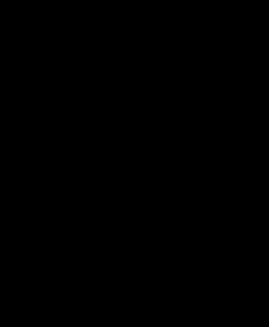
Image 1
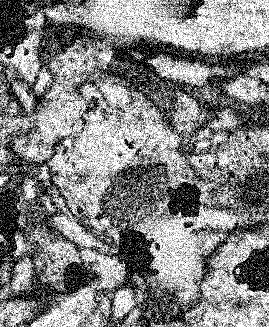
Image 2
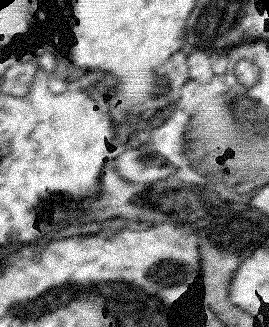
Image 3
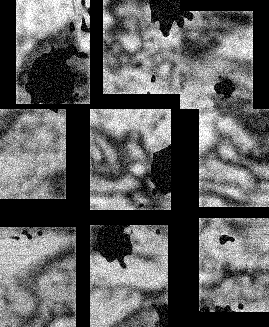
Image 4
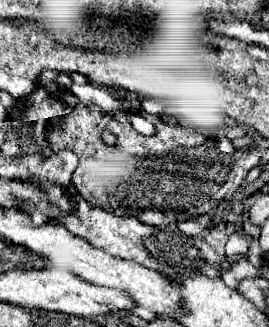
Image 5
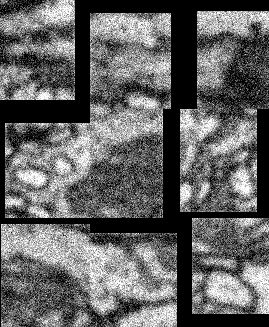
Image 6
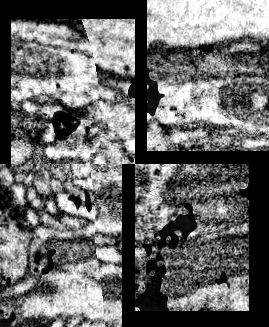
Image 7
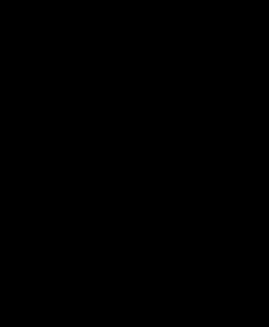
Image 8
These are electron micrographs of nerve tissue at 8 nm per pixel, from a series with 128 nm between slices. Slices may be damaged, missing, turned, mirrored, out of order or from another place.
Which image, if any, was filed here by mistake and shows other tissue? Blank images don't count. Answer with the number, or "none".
3

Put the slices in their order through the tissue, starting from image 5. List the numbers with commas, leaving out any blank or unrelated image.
5, 6, 4, 2, 7

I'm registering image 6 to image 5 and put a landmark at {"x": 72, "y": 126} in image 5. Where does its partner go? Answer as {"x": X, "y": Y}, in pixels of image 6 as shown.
{"x": 12, "y": 161}

